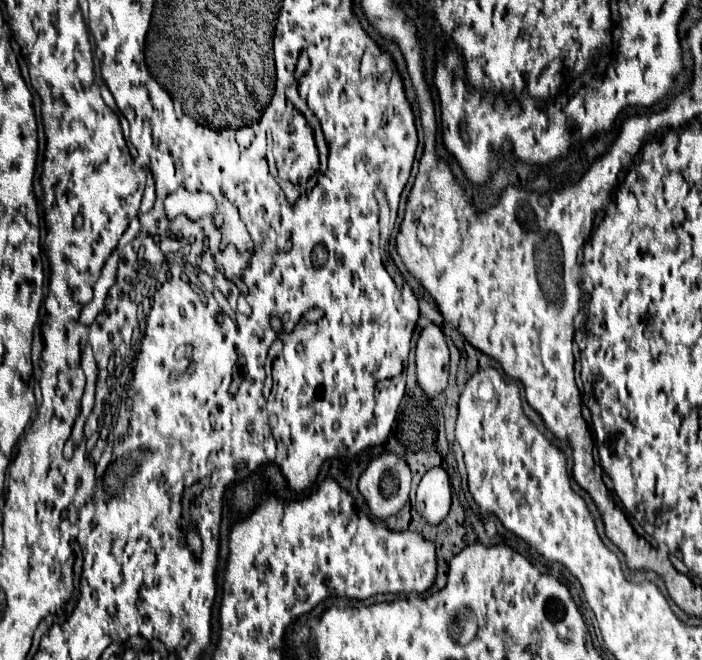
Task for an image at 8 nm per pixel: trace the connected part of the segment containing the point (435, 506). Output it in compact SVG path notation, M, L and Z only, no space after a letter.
M442 467L428 469L416 489L416 509L432 525L440 523L450 511L450 481Z

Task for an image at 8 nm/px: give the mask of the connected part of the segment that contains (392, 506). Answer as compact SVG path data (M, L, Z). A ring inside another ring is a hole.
M380 453L360 475L358 489L364 495L372 517L384 519L396 515L408 501L410 467L396 453Z

